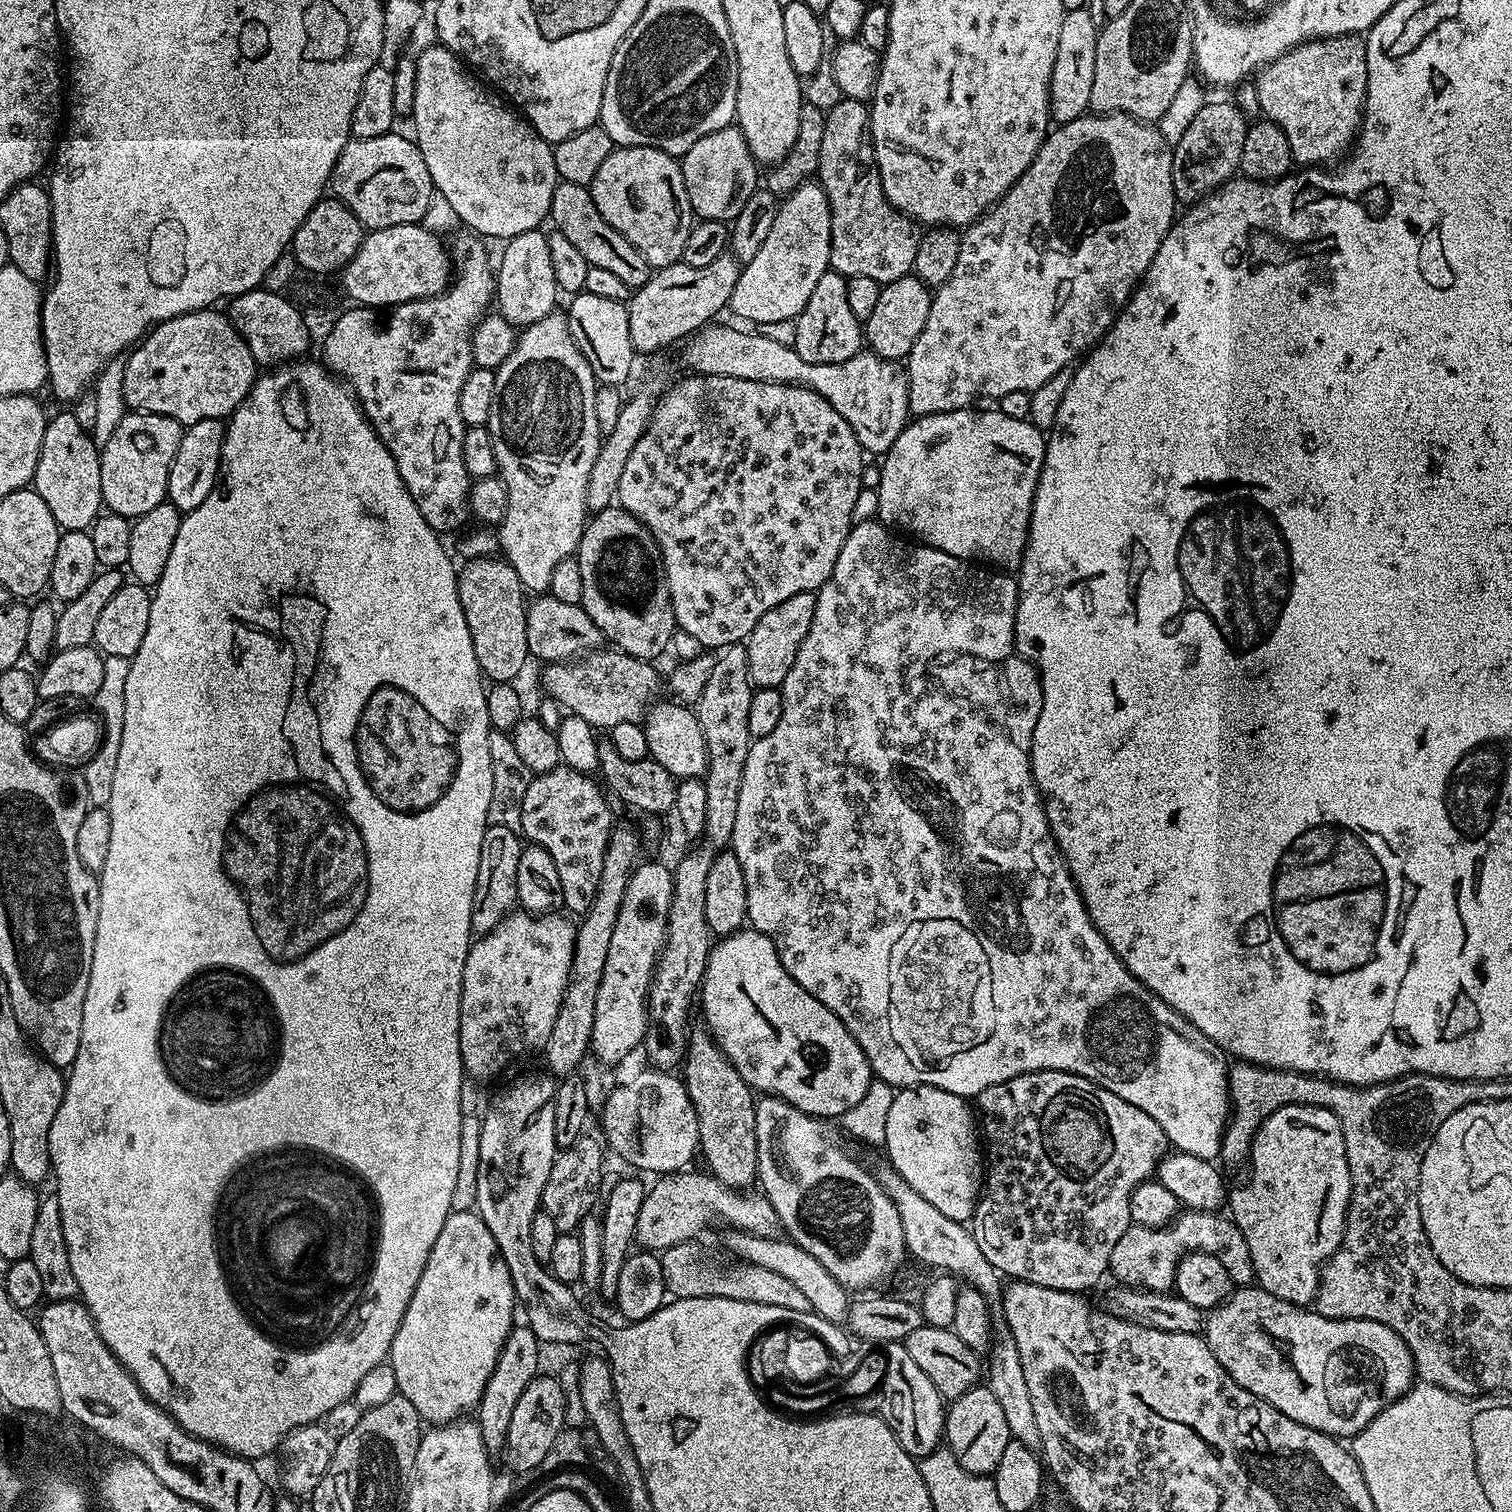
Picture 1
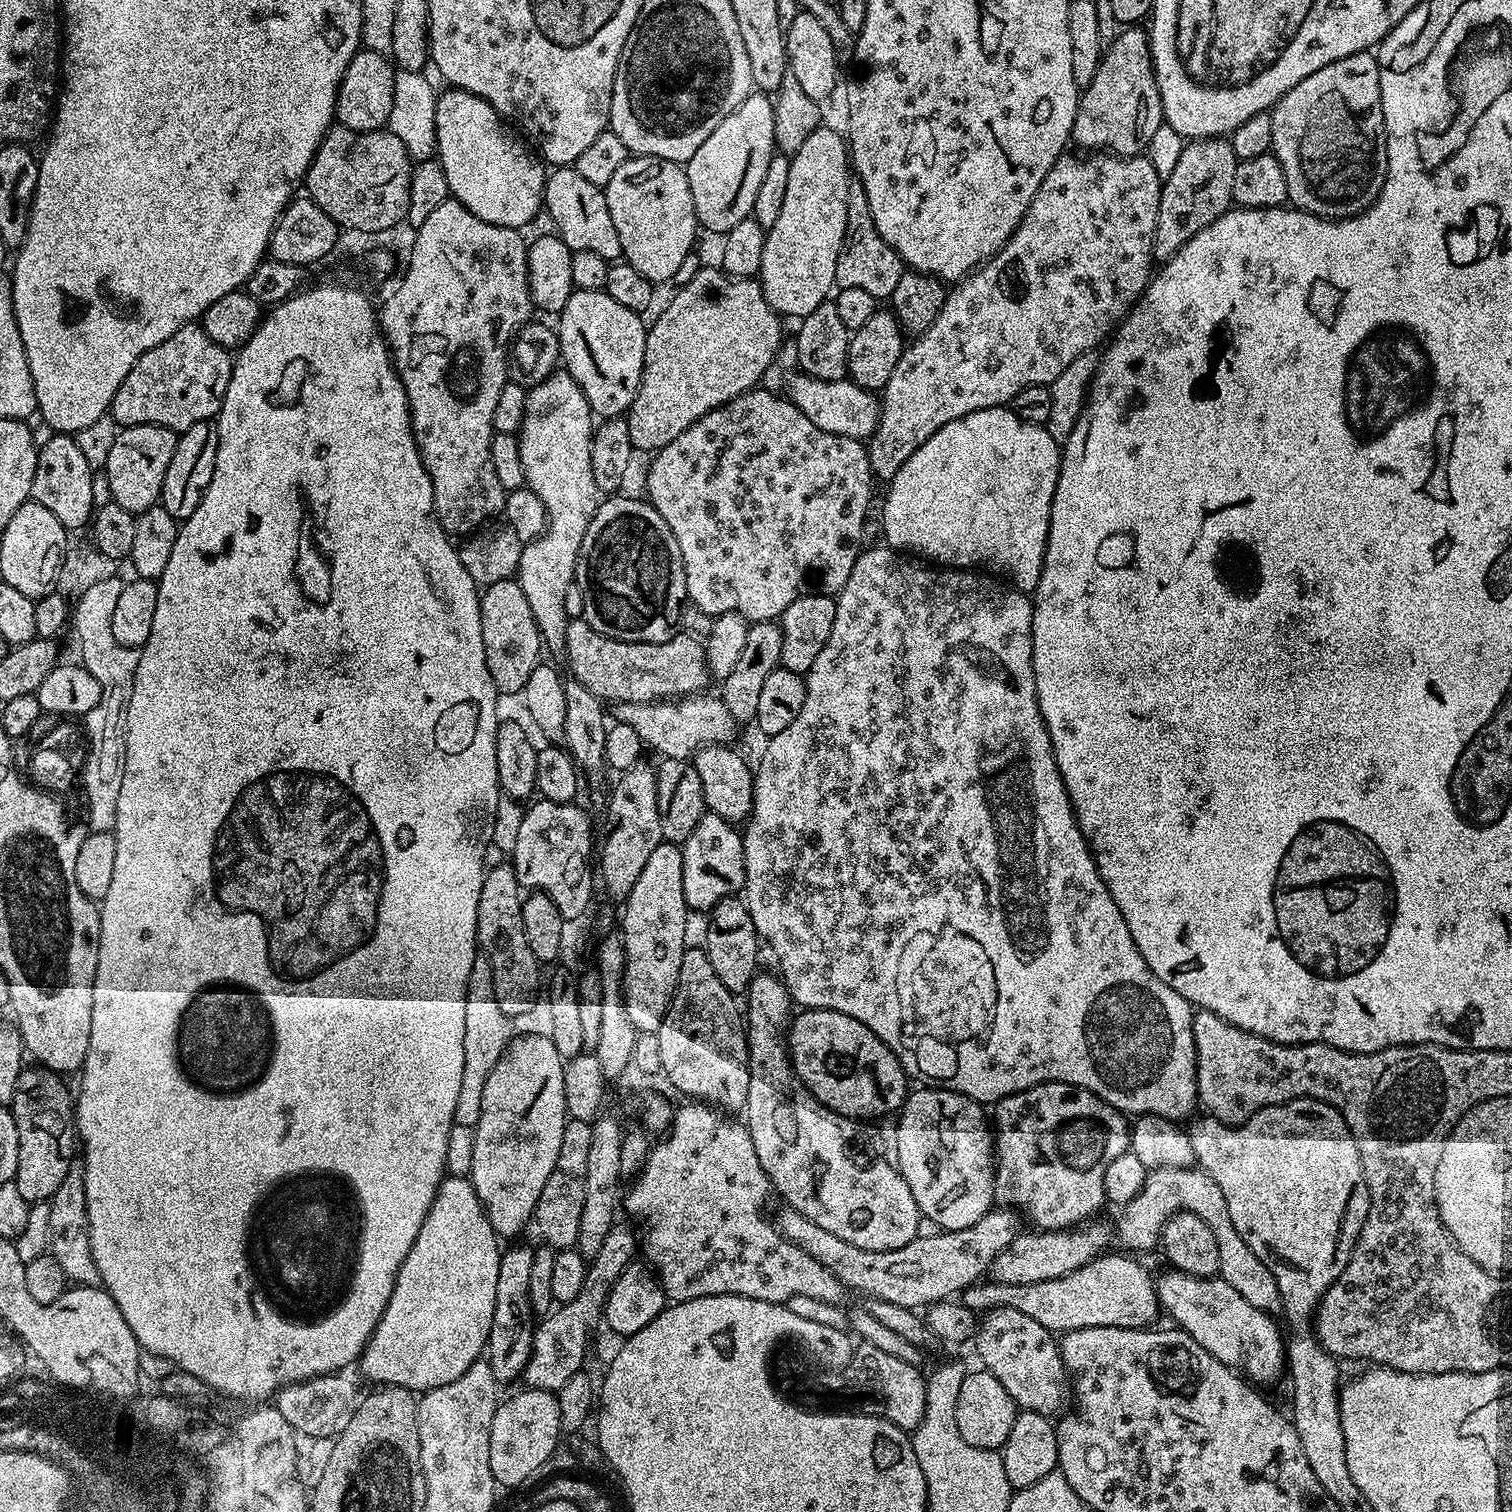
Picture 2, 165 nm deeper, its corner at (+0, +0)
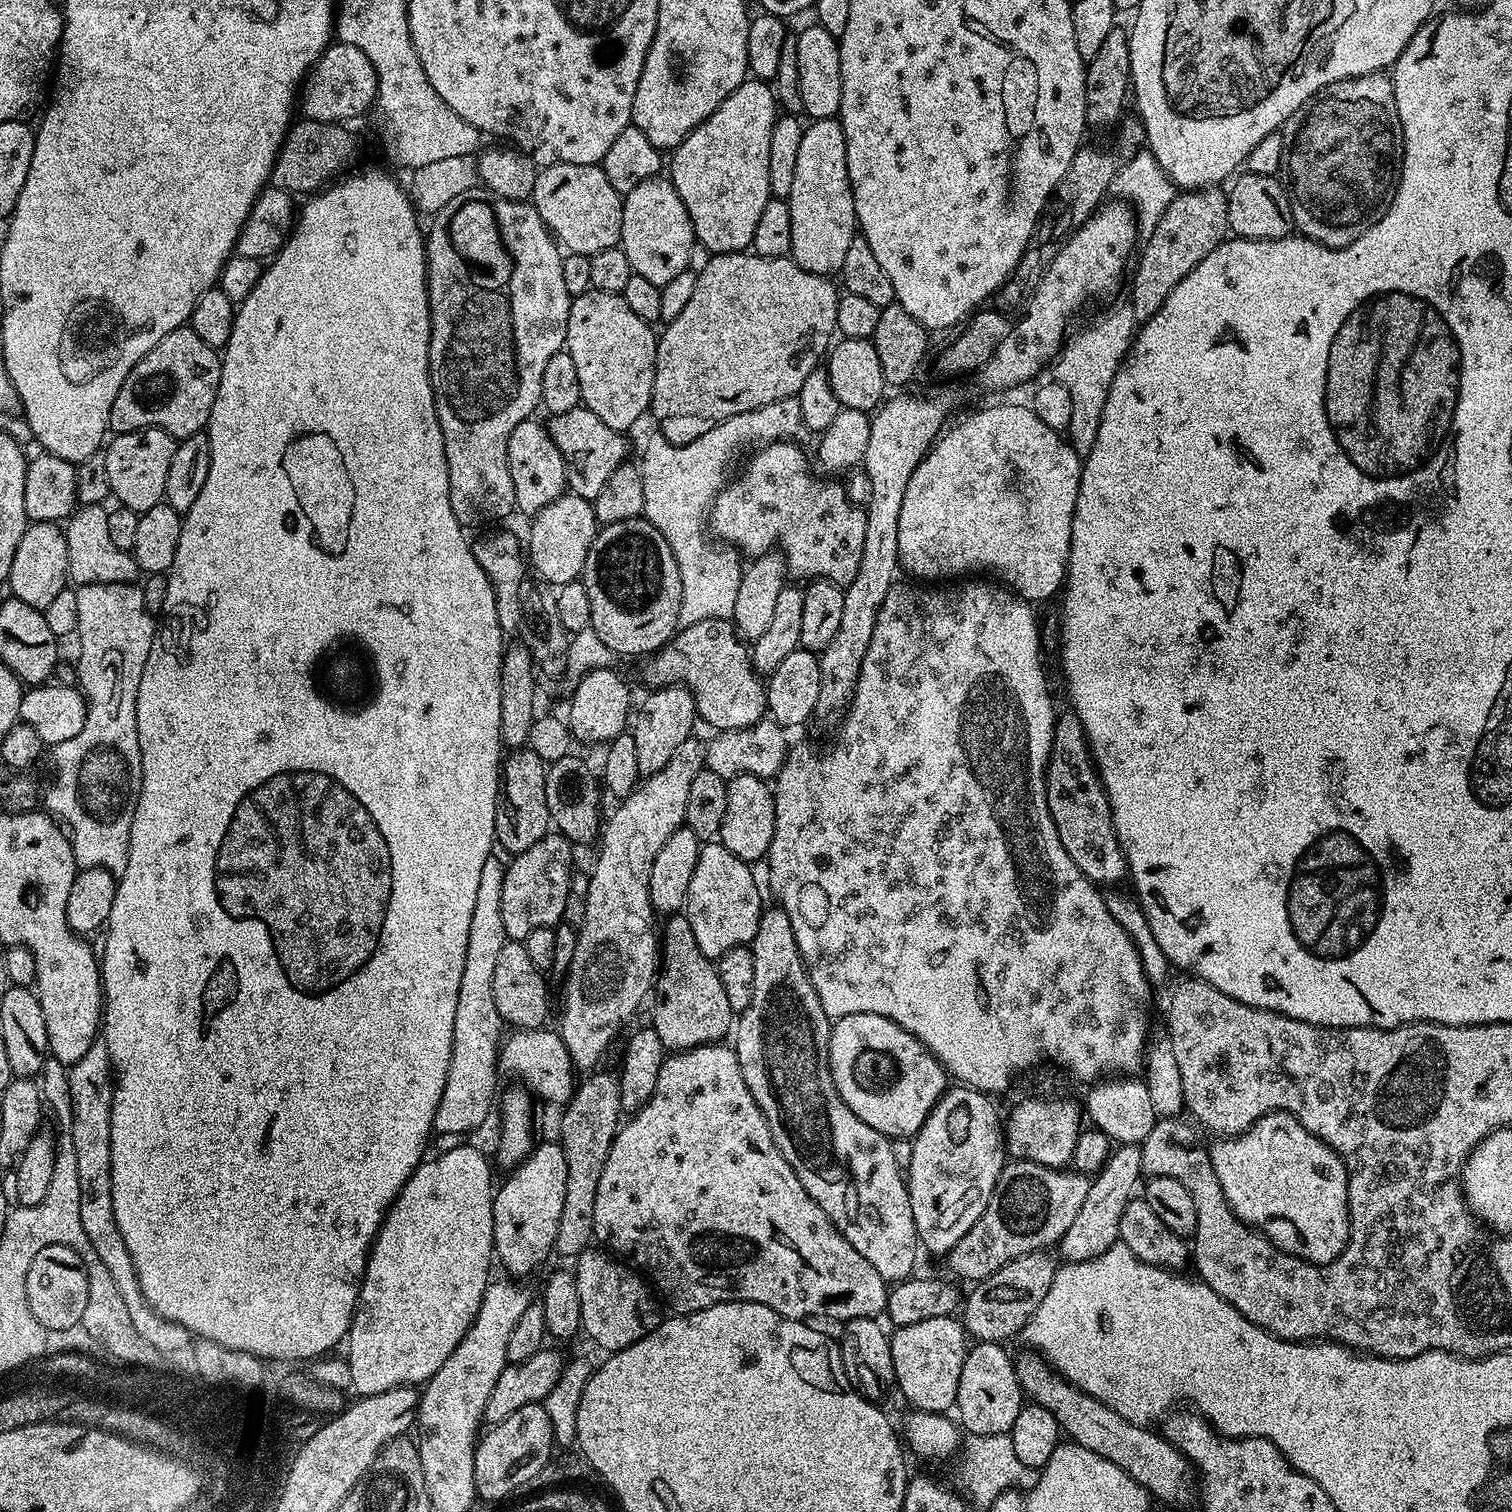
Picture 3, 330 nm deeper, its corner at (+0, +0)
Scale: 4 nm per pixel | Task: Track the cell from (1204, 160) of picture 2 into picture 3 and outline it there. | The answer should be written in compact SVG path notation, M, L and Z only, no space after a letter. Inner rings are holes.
M1216 186L1184 190L1172 199L1170 206L1166 206L1166 214L1158 221L1154 234L1143 241L1139 251L1140 265L1130 276L1132 297L1130 303L1134 310L1134 318L1138 322L1150 320L1162 310L1170 292L1210 250L1214 250L1229 235L1228 227L1228 198Z

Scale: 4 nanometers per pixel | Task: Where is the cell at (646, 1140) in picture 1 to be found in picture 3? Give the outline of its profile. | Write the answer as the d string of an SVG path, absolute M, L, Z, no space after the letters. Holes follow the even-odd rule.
M522 1028L512 1030L503 1037L500 1045L500 1063L498 1065L501 1073L509 1072L517 1076L535 1095L549 1100L552 1104L563 1106L576 1091L578 1083L577 1073L570 1054L566 1050L566 1042L562 1042L559 1031L541 1030L539 1028Z

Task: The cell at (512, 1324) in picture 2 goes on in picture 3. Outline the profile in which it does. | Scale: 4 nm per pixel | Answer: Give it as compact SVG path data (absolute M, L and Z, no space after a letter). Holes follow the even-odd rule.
M558 1142L552 1144L537 1143L519 1164L511 1169L504 1181L499 1181L492 1197L492 1217L494 1230L492 1242L494 1256L512 1278L528 1276L548 1255L553 1255L558 1238L558 1221L562 1218L562 1198L566 1198L566 1154Z

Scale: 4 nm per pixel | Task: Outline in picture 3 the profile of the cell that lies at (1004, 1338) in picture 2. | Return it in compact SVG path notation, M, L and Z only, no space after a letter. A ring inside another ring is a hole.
M1024 1350L1020 1357L1015 1357L1014 1363L1021 1392L1054 1414L1060 1423L1061 1433L1067 1439L1069 1436L1077 1444L1077 1449L1121 1467L1134 1482L1145 1488L1150 1497L1158 1498L1164 1504L1188 1504L1191 1500L1193 1503L1193 1469L1188 1460L1159 1431L1151 1432L1151 1427L1122 1418L1122 1414L1110 1410L1110 1406L1098 1398L1078 1390L1035 1350Z

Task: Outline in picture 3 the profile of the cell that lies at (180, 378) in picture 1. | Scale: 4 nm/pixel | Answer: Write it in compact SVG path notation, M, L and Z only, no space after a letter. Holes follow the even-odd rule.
M191 326L170 330L170 334L134 366L126 382L122 382L122 390L118 390L114 406L110 406L109 429L119 434L137 432L139 428L160 428L174 438L205 431L218 394L221 359L221 353L206 346Z

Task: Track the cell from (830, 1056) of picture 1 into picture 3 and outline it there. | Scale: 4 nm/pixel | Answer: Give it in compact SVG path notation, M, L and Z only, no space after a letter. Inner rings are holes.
M855 1012L833 1023L828 1069L842 1102L889 1138L915 1137L950 1084L944 1067L917 1036L873 1012Z

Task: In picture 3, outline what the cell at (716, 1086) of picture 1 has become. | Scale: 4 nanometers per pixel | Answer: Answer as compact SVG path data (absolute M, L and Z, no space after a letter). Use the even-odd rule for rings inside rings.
M672 914L662 924L662 943L658 948L658 956L662 963L654 981L655 995L660 995L652 1008L651 1027L655 1028L658 1038L662 1038L665 1049L669 1053L684 1052L687 1048L696 1048L699 1044L714 1044L725 1039L724 1035L734 1028L734 1013L730 1001L726 999L726 990L722 990L722 978L718 978L716 964L698 950L698 942L694 938L694 930L690 930L690 922L683 914Z

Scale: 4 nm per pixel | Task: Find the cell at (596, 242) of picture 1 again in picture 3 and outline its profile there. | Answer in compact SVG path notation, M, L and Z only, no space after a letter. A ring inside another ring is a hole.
M550 164L541 167L536 173L530 202L538 210L548 231L565 249L568 247L569 253L577 252L589 257L598 254L598 250L610 250L619 245L624 201L621 192L610 186L610 178L606 178L600 164Z

